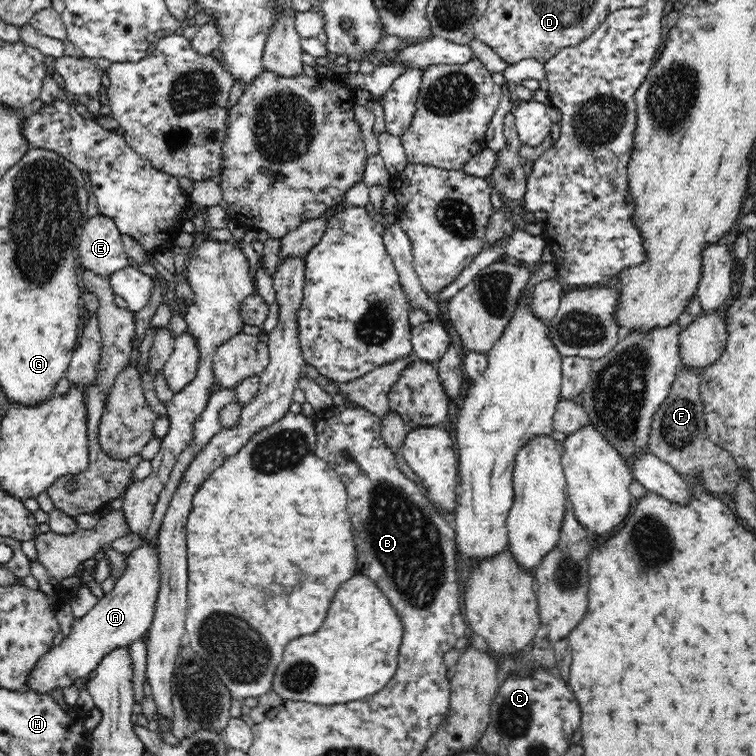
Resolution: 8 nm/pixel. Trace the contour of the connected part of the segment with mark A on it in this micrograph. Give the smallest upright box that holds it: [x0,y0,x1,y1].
[28,539,161,693]

